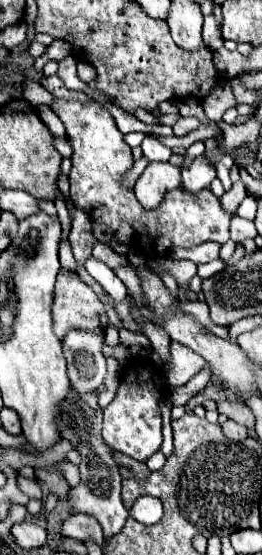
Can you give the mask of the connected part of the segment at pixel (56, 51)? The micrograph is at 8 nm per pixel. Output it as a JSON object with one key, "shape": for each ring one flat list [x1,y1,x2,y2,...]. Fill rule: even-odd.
{"shape":[[55,39,47,48,46,53,35,59,35,70,41,71,47,62,51,60,59,62,72,53,73,49,71,49,71,45,69,45,69,43]]}

